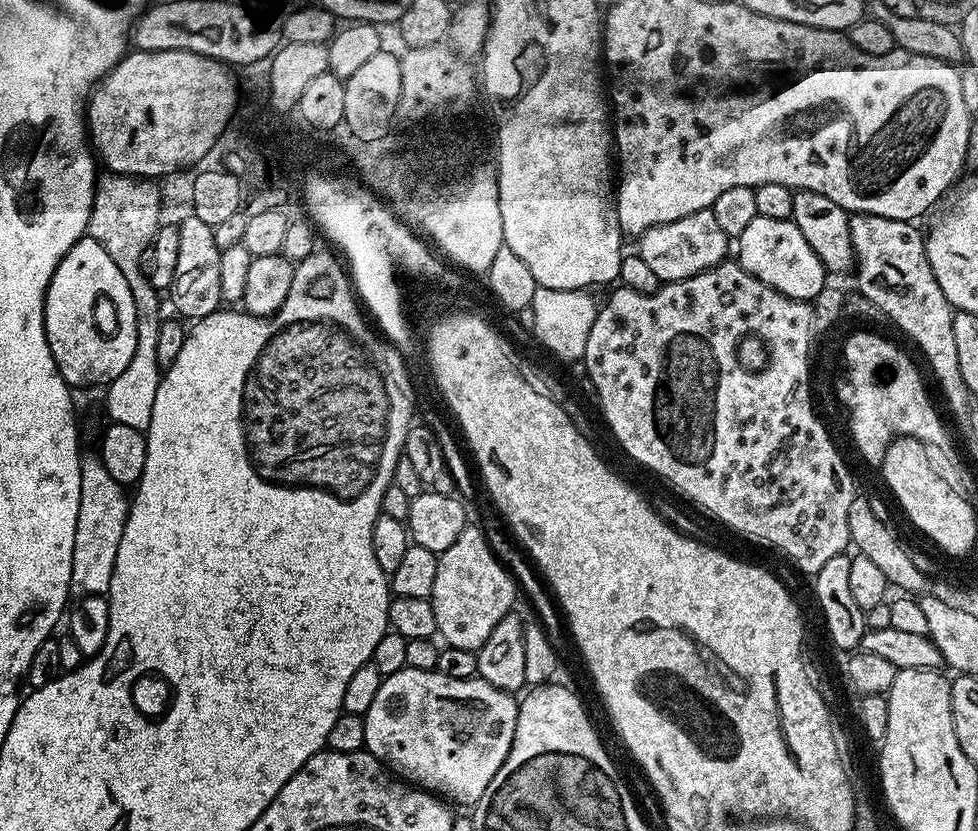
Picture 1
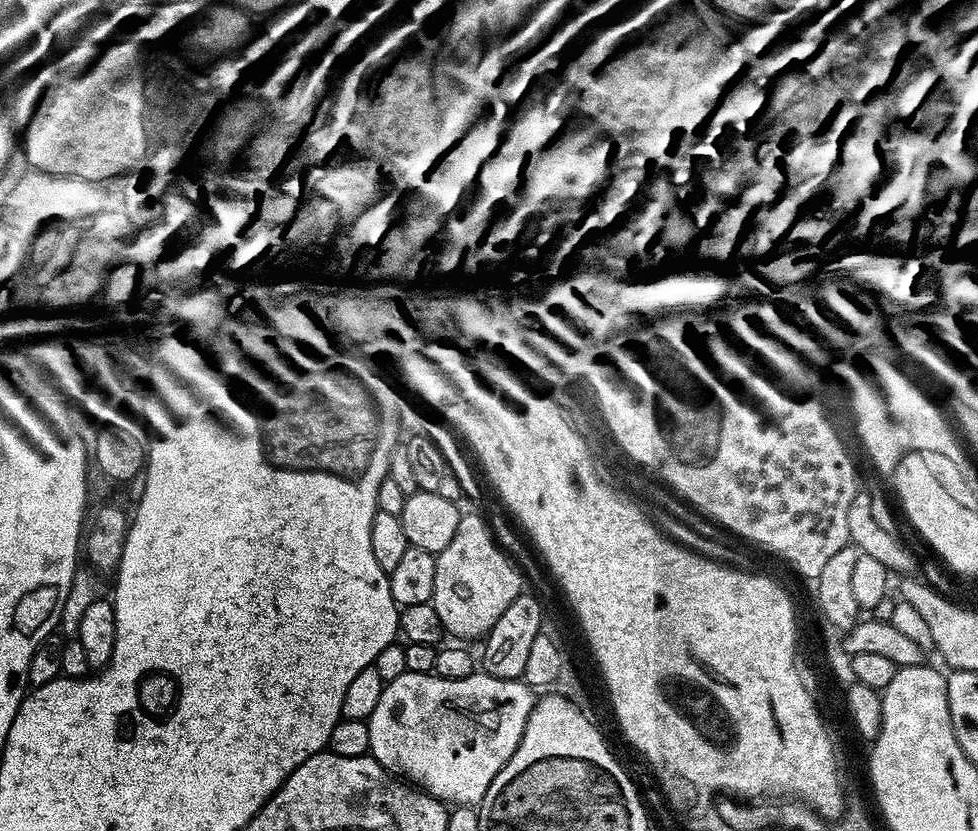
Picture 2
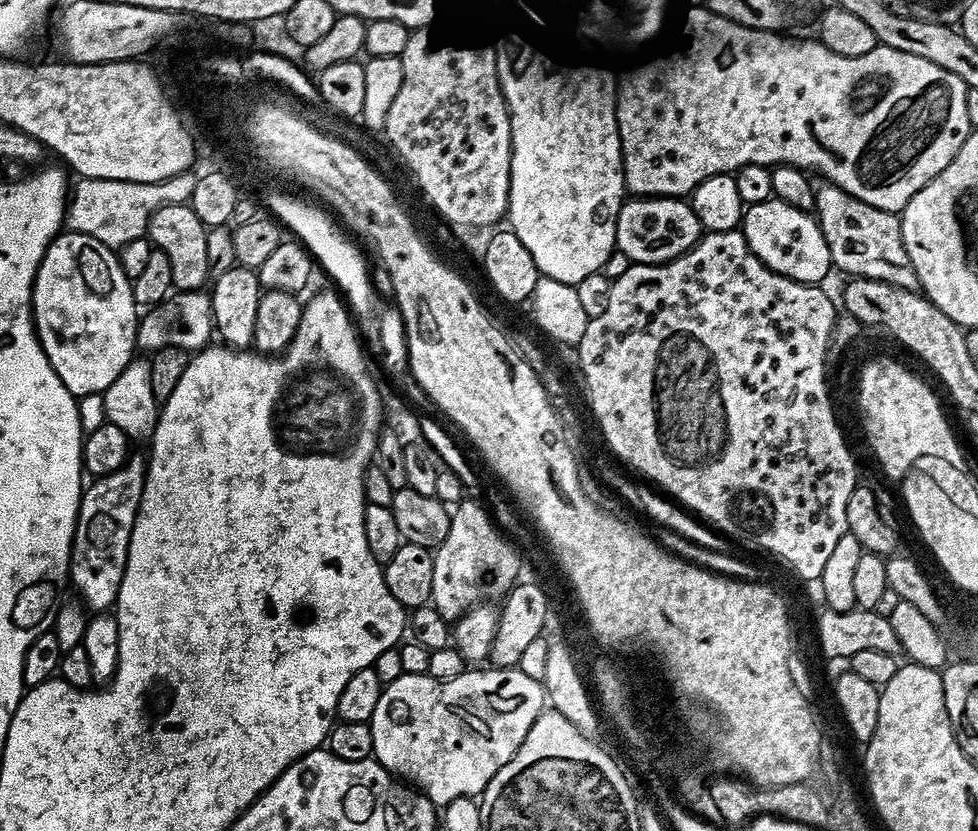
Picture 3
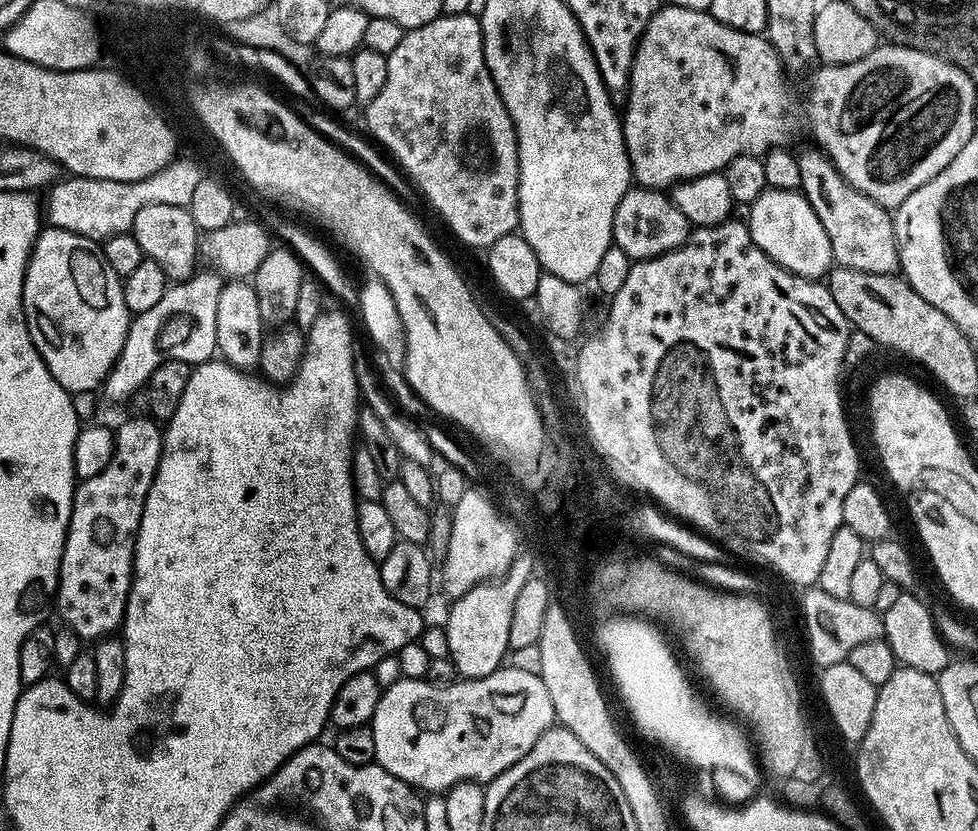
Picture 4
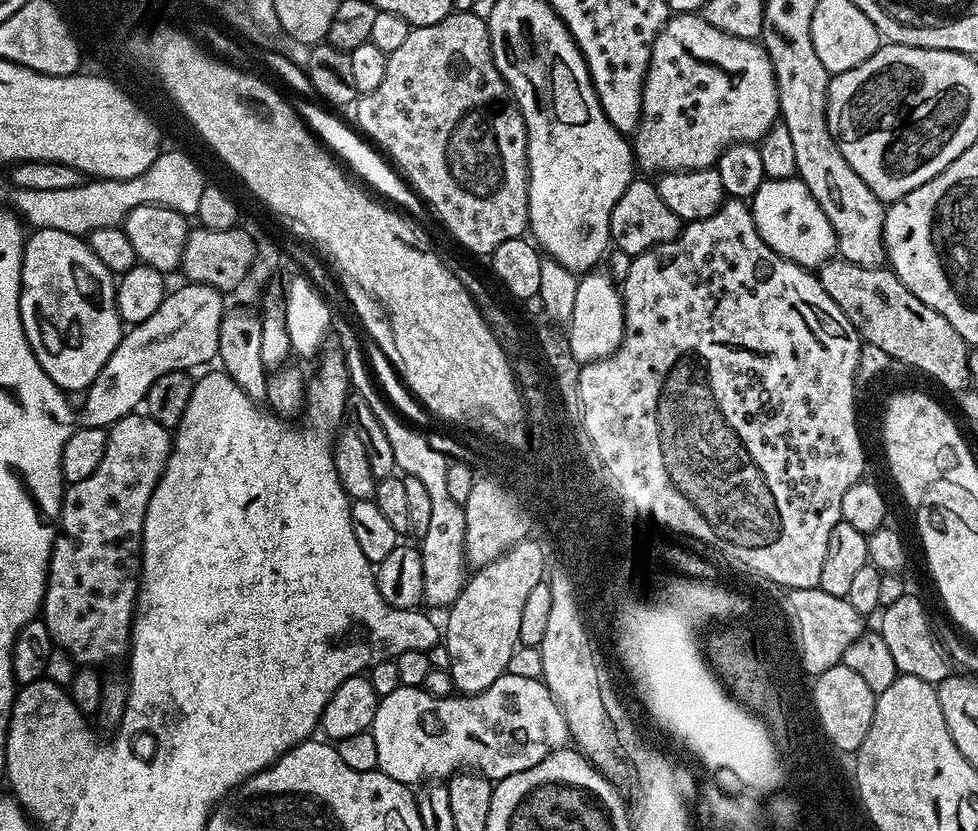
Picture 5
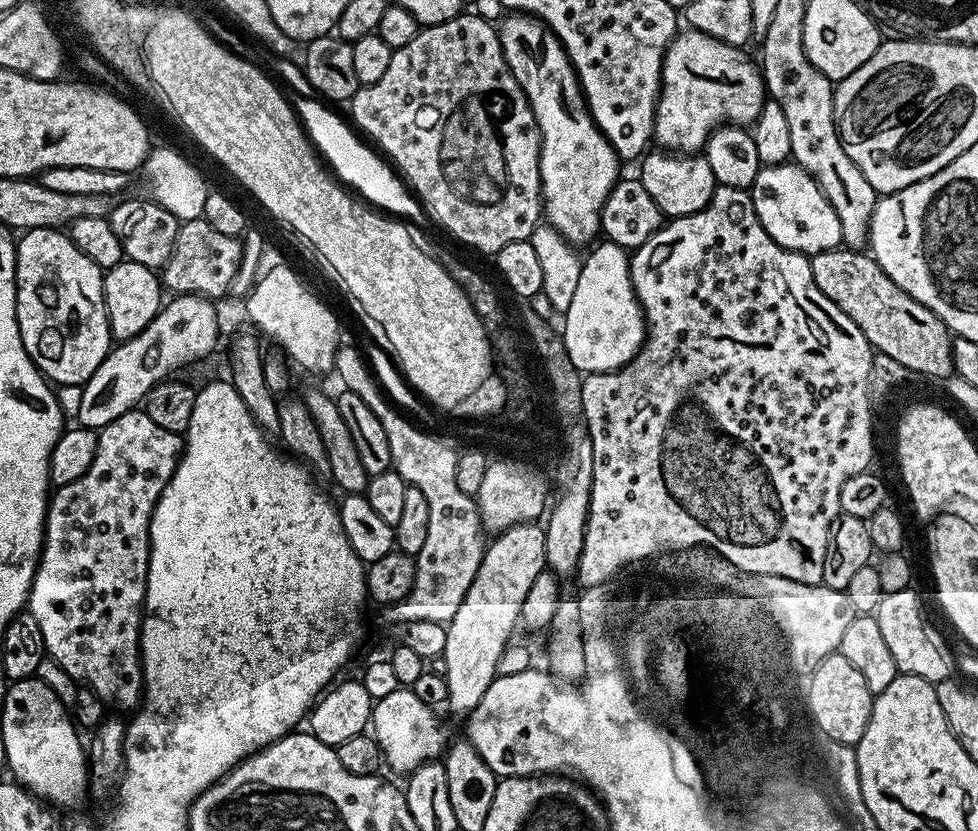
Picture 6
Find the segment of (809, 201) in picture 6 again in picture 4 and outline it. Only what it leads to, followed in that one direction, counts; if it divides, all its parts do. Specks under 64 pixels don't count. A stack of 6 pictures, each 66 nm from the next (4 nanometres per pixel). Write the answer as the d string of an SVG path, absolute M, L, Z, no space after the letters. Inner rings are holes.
M767 187L763 194L747 209L746 223L750 238L778 266L790 270L795 276L819 281L827 277L834 267L832 247L826 229L818 222L818 214L810 206L803 192L795 188Z

